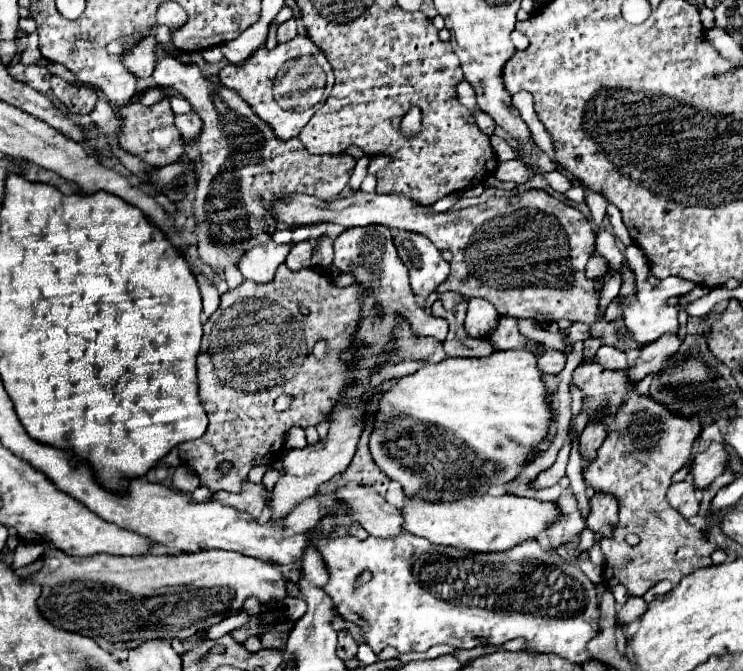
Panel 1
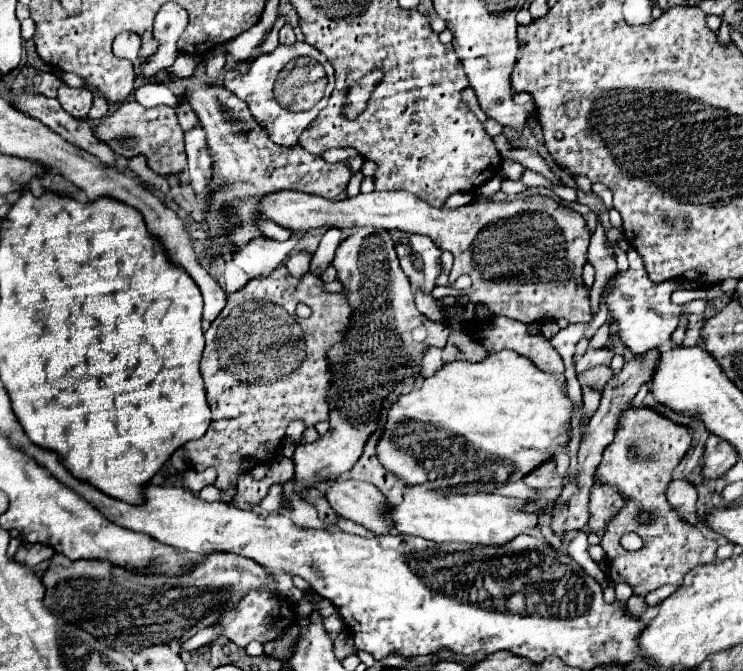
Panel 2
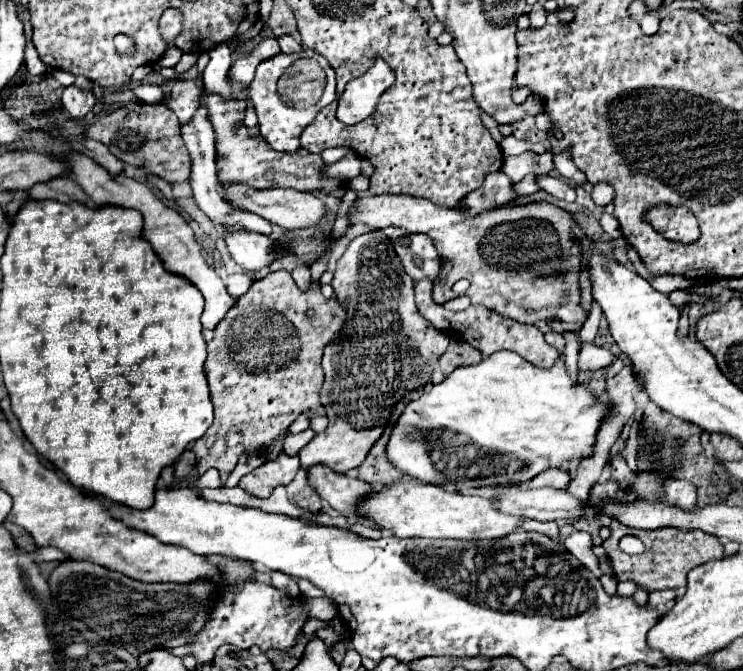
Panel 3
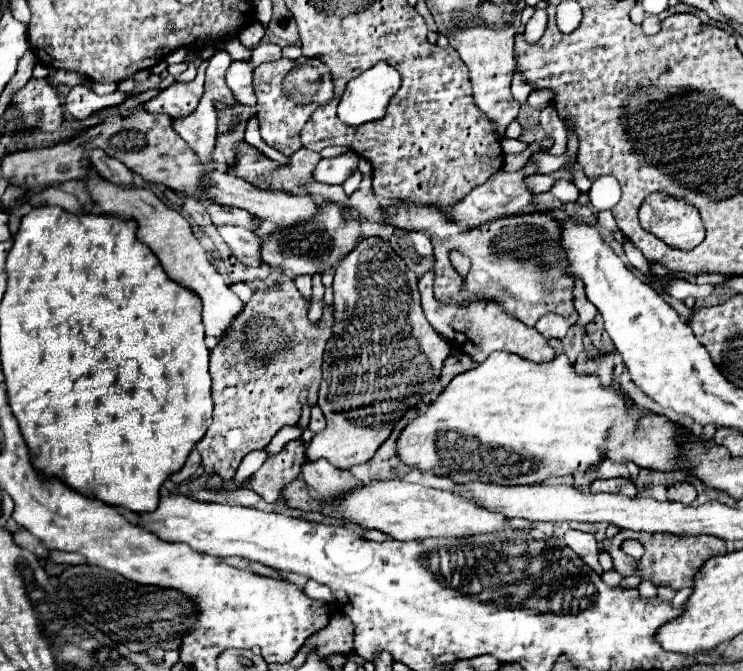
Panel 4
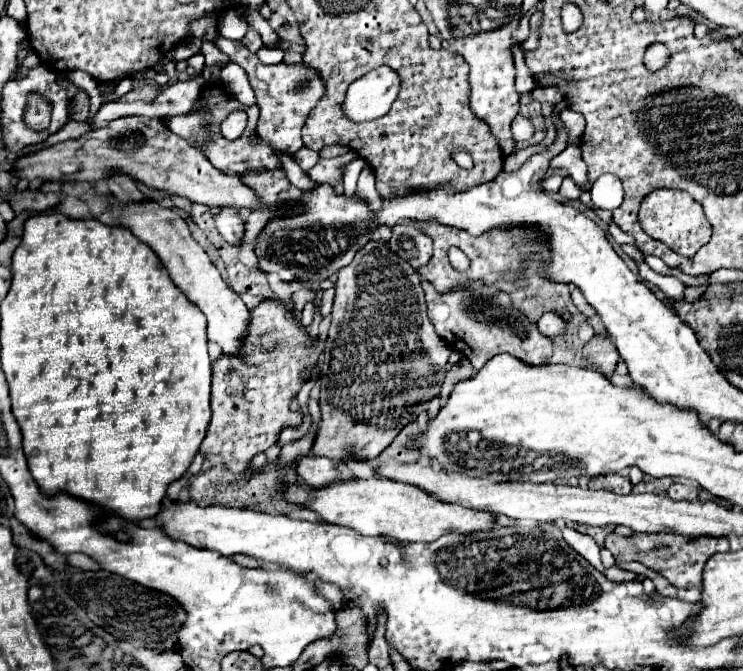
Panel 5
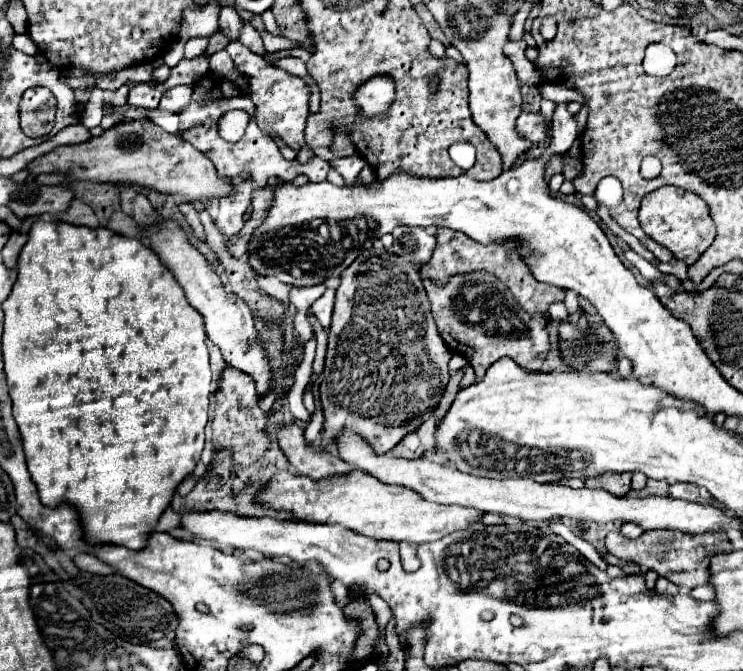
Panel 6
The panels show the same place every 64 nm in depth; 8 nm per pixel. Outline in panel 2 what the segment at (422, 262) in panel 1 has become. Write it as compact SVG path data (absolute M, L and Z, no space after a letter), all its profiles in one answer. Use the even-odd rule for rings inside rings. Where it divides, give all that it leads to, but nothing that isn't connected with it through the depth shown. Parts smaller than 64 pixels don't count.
M390 232L400 258L400 266L406 272L414 290L430 294L436 286L438 276L442 274L440 250L430 242L428 236L408 234L408 232Z

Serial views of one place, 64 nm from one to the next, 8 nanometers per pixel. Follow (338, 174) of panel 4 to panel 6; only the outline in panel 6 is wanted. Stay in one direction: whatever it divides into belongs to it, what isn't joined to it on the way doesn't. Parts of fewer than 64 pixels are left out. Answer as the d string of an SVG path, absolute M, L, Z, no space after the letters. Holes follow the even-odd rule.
M210 72L202 80L198 80L196 94L192 96L192 106L188 106L188 110L180 110L180 114L178 114L180 126L182 126L180 136L186 142L190 142L196 150L206 154L222 178L234 178L234 176L249 172L258 186L265 186L272 176L282 178L284 182L290 182L296 174L306 174L310 178L310 182L324 182L328 178L328 172L332 170L332 166L326 160L314 158L308 164L300 164L296 160L292 160L292 162L284 160L276 142L270 136L260 134L260 128L256 126L256 120L254 120L254 112L256 112L256 106L252 106L252 100L246 98L228 78ZM232 108L240 108L250 114L250 124L246 128L246 134L238 142L226 142L218 134L220 116Z

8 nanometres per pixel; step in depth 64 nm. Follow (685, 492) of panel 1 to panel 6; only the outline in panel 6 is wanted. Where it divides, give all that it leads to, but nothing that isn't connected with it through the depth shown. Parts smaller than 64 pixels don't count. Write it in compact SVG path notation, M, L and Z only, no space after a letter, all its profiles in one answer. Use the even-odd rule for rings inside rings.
M686 482L670 484L670 496L672 498L682 498L682 500L698 500L698 486L696 484L686 484Z

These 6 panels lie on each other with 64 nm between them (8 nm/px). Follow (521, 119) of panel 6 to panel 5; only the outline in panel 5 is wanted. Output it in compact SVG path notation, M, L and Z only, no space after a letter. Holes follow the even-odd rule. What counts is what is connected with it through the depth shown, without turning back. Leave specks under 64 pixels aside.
M516 116L514 124L512 124L512 138L516 142L522 142L522 140L530 140L532 134L534 134L532 122L528 118L524 118L524 116Z

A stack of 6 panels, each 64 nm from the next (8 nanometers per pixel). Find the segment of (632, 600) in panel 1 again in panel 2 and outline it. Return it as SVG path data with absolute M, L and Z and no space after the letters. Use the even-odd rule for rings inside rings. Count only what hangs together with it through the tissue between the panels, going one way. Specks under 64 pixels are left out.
M632 594L632 596L630 596L630 602L628 602L628 606L626 606L626 612L628 612L628 610L630 610L630 614L632 614L634 618L640 618L640 616L648 610L648 606L646 606L644 598Z

